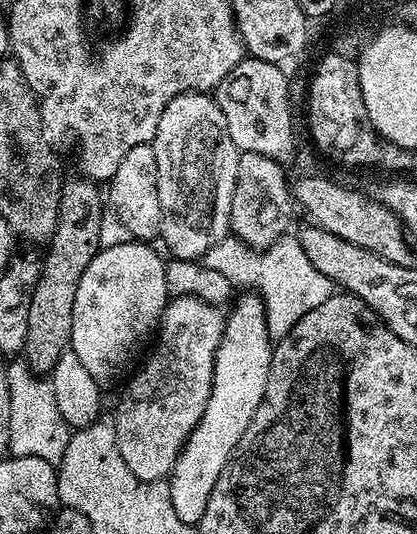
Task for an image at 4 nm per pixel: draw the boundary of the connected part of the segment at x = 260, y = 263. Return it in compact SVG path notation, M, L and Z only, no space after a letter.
M230 234L225 240L209 248L202 255L200 263L224 274L235 289L253 290L262 297L270 335L274 338L287 336L292 326L296 326L296 322L300 322L300 318L308 314L308 310L316 310L316 306L323 304L336 292L332 281L320 274L320 270L316 270L312 262L308 262L308 254L304 254L302 244L294 234L281 236L271 248L261 250L249 248L243 240Z

